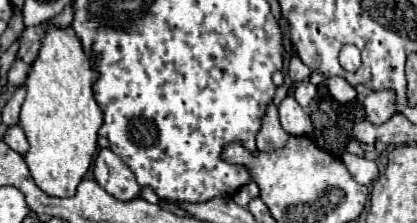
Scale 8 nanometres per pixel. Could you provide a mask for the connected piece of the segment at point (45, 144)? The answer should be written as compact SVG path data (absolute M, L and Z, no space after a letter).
M47 26L39 54L25 80L27 96L19 120L31 144L25 162L35 184L49 196L73 196L97 150L97 130L103 124L103 114L93 98L93 82L97 80L95 60L97 54L83 50L71 26Z

